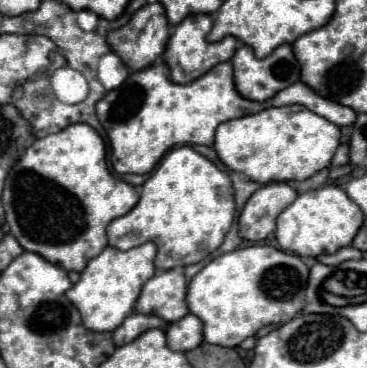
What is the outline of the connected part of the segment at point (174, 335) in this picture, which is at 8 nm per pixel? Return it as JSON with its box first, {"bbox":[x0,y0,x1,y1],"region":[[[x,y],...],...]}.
{"bbox":[166,313,202,351],"region":[[[188,313],[166,329],[166,343],[174,351],[190,351],[202,343],[202,321]]]}

